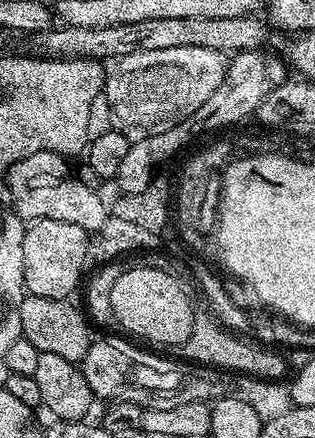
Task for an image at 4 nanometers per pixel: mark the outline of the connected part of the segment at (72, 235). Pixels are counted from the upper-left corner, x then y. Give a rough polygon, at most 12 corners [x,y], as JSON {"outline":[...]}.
{"outline":[[37,220],[23,233],[23,283],[61,300],[84,279],[89,234]]}

